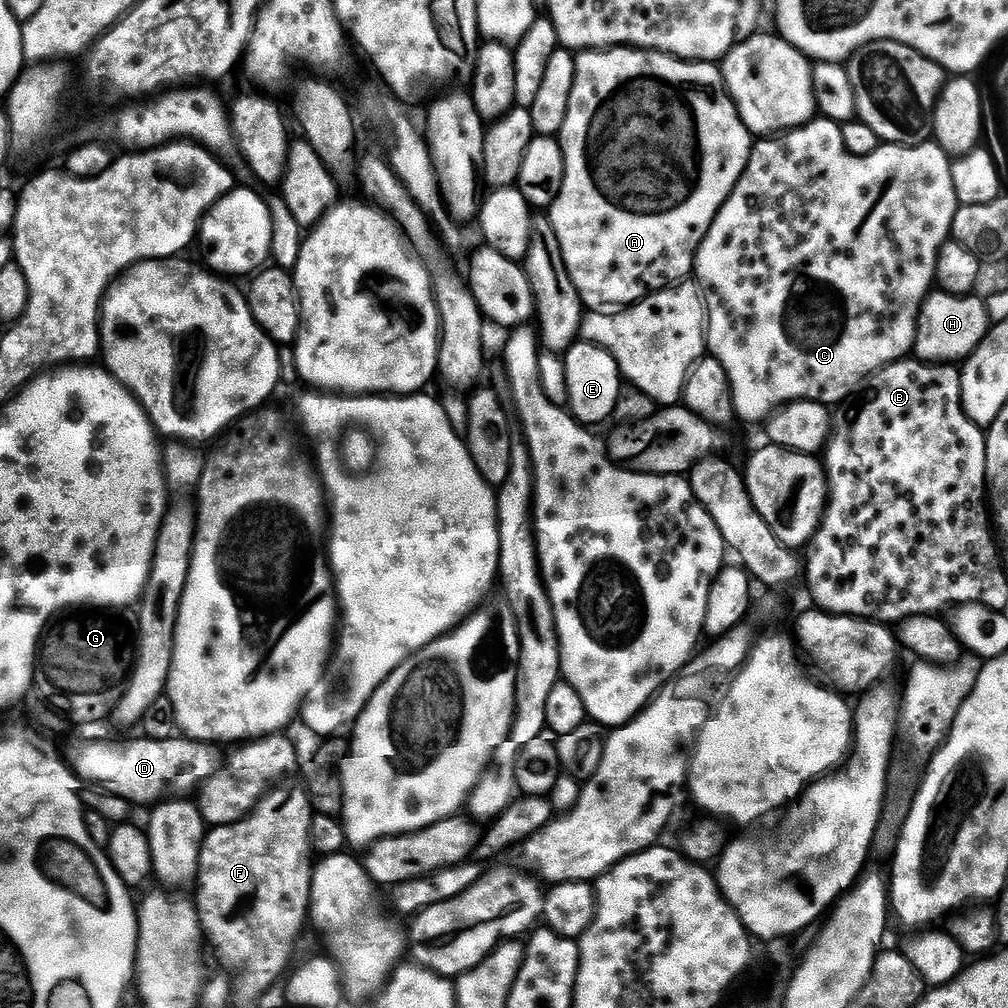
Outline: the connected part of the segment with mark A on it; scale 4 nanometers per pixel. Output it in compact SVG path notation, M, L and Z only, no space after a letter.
M626 47L609 48L607 50L584 50L576 56L576 73L574 74L574 90L570 94L570 110L566 110L566 122L562 126L560 133L558 133L558 139L560 141L560 149L564 155L564 181L562 182L562 190L558 194L558 198L552 203L550 215L552 225L554 226L554 234L558 234L558 246L562 246L562 258L566 262L570 278L578 290L580 303L588 310L608 310L613 306L631 306L640 300L645 300L647 296L652 295L654 292L661 292L663 288L670 288L687 281L693 275L696 267L696 251L700 248L700 243L706 238L710 226L715 222L720 208L728 201L728 196L735 190L736 183L746 170L754 143L753 133L749 132L748 127L742 122L740 111L736 109L735 102L728 95L727 88L724 87L724 73L715 63L680 60L676 56L667 56L665 52L653 52L651 50Z

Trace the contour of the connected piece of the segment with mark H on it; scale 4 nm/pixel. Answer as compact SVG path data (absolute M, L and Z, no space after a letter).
M933 291L920 307L920 318L916 322L915 355L925 362L960 362L971 356L984 341L990 327L987 303L978 297L976 294L951 296L948 292Z

